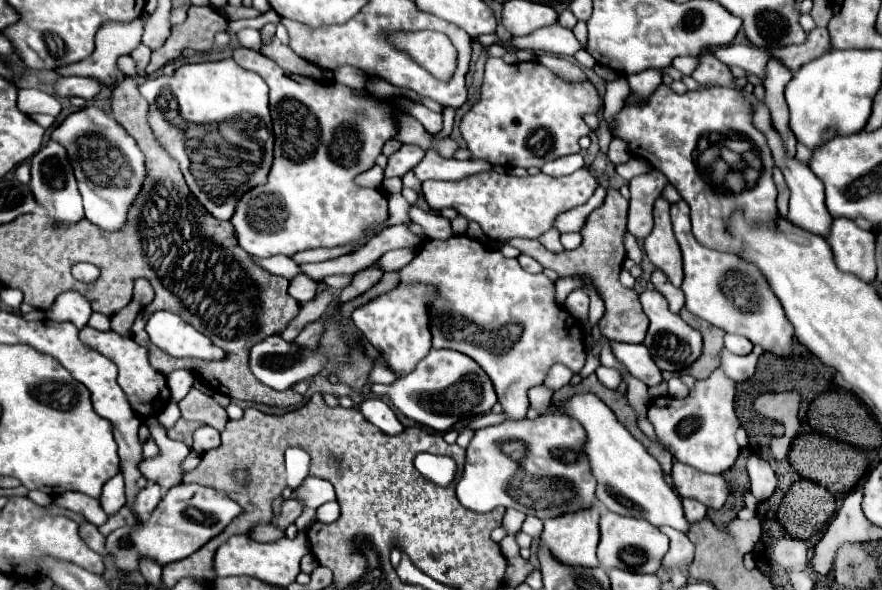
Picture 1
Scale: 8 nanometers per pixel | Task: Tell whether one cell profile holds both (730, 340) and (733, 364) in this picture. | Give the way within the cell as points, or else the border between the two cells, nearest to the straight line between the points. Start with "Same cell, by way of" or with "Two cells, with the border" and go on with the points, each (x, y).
Two cells, with the border (724, 348), (727, 348), (729, 351), (731, 351), (731, 353), (742, 356), (749, 355), (749, 353), (752, 352)

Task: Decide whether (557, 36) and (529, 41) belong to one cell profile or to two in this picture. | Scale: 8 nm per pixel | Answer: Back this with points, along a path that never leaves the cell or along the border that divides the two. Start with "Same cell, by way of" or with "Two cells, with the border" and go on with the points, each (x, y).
Same cell, by way of (544, 40)

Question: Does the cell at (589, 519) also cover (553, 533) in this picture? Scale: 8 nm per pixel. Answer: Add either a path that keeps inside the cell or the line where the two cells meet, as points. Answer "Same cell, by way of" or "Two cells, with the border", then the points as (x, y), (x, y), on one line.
Same cell, by way of (572, 530)

